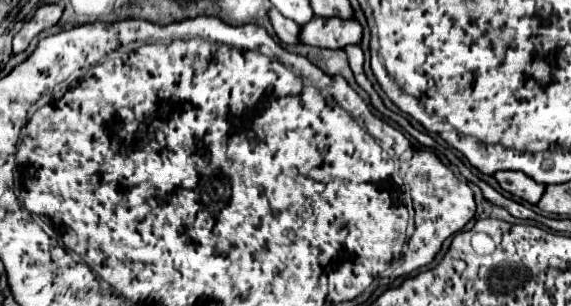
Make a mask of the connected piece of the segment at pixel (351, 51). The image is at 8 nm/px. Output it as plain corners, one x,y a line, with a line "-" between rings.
345,47
345,53
349,57
349,65
351,65
351,71
355,73
355,81
369,93
373,93
373,85
367,81
365,77
365,71
363,71
363,49
361,47

